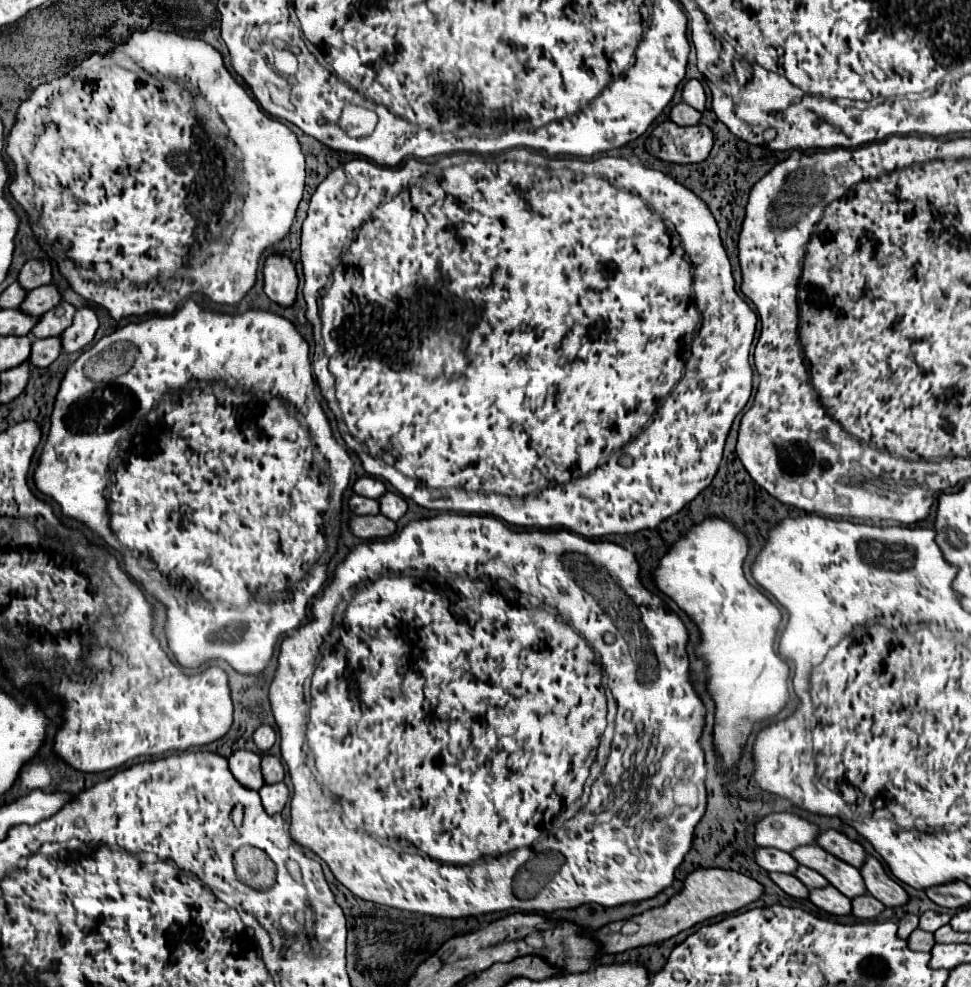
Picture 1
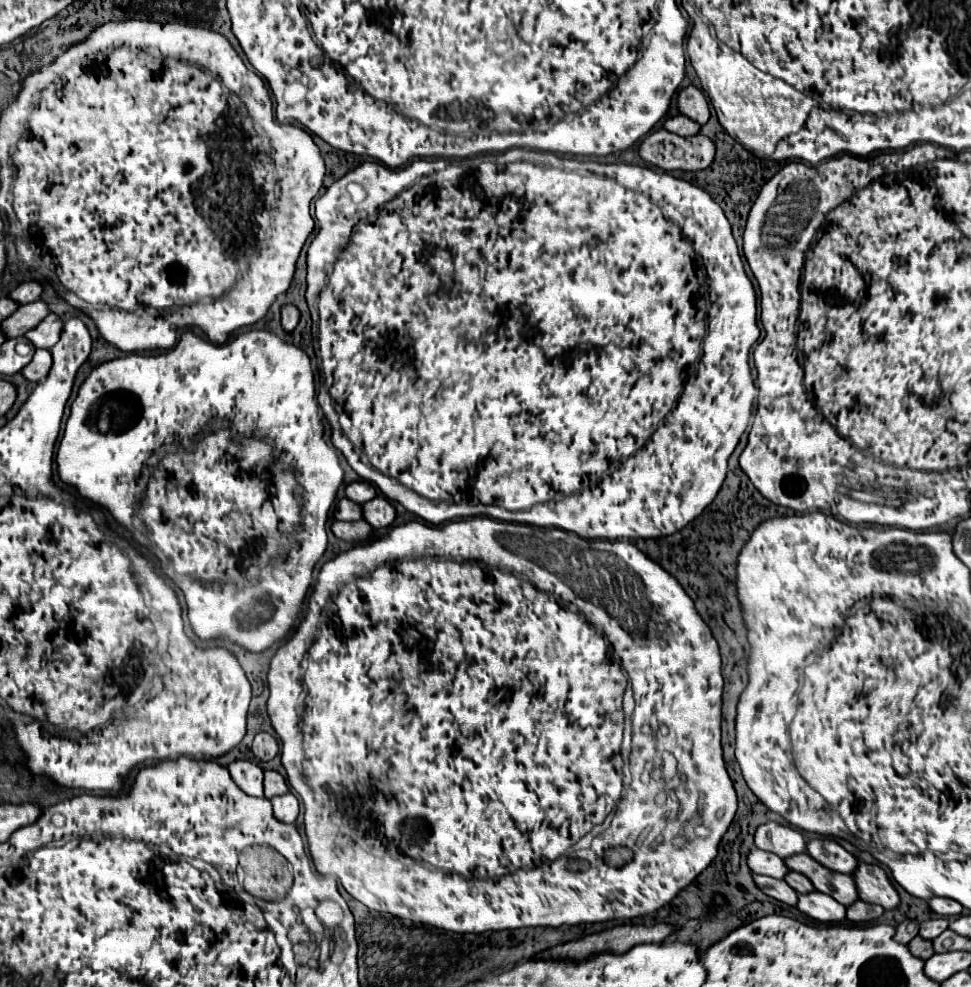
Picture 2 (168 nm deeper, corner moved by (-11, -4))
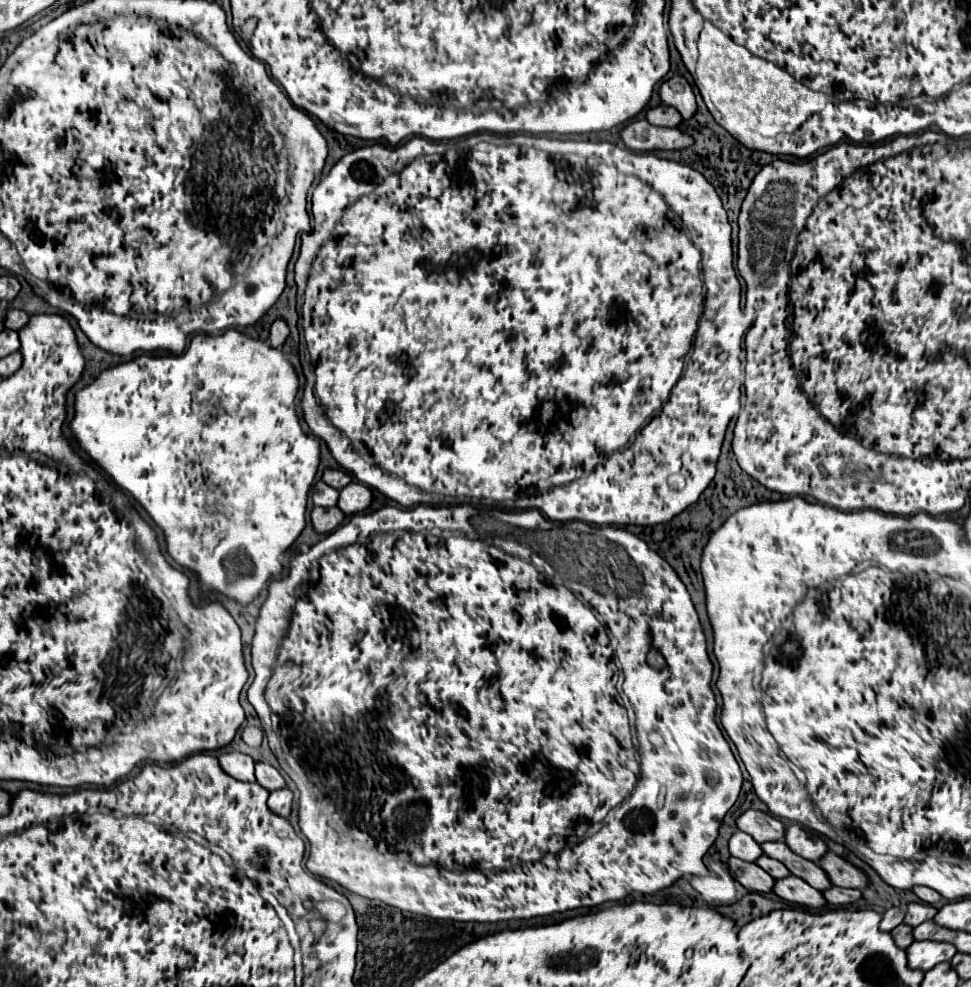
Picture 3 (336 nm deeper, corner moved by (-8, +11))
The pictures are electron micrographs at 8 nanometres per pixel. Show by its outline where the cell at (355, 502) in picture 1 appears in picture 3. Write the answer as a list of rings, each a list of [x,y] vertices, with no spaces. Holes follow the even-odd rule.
[[[318,481],[314,485],[314,491],[312,491],[312,501],[314,505],[320,505],[320,507],[334,507],[338,503],[338,497],[340,497],[340,491],[338,489],[332,489],[330,485],[326,485],[324,481]]]

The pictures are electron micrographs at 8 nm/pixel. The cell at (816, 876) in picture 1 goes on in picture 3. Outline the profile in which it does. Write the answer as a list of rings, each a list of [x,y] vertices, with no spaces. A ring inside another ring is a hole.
[[[762,855],[760,861],[756,861],[756,865],[766,869],[774,879],[784,879],[784,877],[792,875],[792,873],[788,873],[788,869],[786,869],[786,865],[782,861],[774,861],[772,857],[766,857],[766,855]]]

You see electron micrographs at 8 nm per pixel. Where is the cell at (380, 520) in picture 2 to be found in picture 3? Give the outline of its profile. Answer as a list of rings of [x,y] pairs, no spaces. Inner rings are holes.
[[[352,481],[350,485],[346,485],[342,491],[340,491],[340,499],[338,499],[338,507],[348,513],[348,515],[354,515],[354,513],[362,513],[370,507],[372,503],[372,491],[358,483],[358,481]]]

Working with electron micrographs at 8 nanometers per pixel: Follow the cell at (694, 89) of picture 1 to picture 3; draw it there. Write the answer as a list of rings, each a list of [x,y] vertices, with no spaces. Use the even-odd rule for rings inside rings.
[[[674,75],[660,85],[660,99],[664,105],[678,109],[684,119],[690,119],[696,113],[694,91],[682,75]]]

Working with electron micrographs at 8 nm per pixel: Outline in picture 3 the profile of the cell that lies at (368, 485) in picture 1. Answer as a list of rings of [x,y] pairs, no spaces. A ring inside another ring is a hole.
[[[326,469],[322,475],[322,481],[326,481],[334,489],[344,489],[344,485],[352,483],[352,475],[340,469]]]

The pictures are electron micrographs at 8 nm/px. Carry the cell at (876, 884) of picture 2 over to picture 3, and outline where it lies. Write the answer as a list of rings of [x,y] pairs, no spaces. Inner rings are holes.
[[[826,853],[820,859],[820,865],[828,873],[832,885],[836,887],[852,887],[852,889],[868,887],[870,877],[860,867],[854,867],[852,863],[848,863],[844,857],[836,853]]]

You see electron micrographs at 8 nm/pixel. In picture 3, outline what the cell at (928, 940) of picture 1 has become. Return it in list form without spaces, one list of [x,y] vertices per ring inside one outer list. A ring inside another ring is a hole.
[[[898,925],[896,929],[890,931],[890,935],[894,937],[896,945],[902,947],[902,949],[908,949],[908,945],[914,943],[914,939],[912,939],[912,929],[910,929],[908,925]]]

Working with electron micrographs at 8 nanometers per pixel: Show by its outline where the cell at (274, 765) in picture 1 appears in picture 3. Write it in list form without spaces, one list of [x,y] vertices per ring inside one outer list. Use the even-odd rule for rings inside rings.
[[[256,763],[256,781],[268,791],[282,789],[286,785],[284,777],[278,773],[278,769],[274,769],[268,763]]]

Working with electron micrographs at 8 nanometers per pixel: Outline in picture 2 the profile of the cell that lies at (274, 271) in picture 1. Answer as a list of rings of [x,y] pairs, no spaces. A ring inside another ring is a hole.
[[[283,306],[283,310],[281,310],[281,328],[285,332],[293,332],[297,322],[299,322],[299,310],[295,306]]]

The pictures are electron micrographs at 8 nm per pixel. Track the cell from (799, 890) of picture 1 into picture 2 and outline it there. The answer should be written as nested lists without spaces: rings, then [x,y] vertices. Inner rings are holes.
[[[753,874],[753,882],[771,898],[783,902],[783,904],[789,904],[789,906],[795,906],[795,900],[797,900],[797,894],[795,890],[791,890],[791,886],[787,886],[785,880],[775,880],[775,878],[767,878],[767,876],[757,876]]]

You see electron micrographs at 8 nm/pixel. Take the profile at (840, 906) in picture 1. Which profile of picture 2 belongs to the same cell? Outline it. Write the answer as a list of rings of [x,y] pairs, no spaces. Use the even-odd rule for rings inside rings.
[[[823,892],[801,894],[797,900],[797,910],[819,922],[841,922],[845,918],[845,906],[831,900],[831,896],[823,896]]]

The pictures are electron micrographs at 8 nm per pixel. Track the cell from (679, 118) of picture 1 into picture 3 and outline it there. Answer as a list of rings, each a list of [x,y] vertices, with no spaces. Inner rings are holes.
[[[658,105],[654,109],[650,109],[646,113],[646,119],[652,123],[652,125],[660,125],[660,127],[678,127],[682,117],[676,109],[672,109],[670,105]]]

